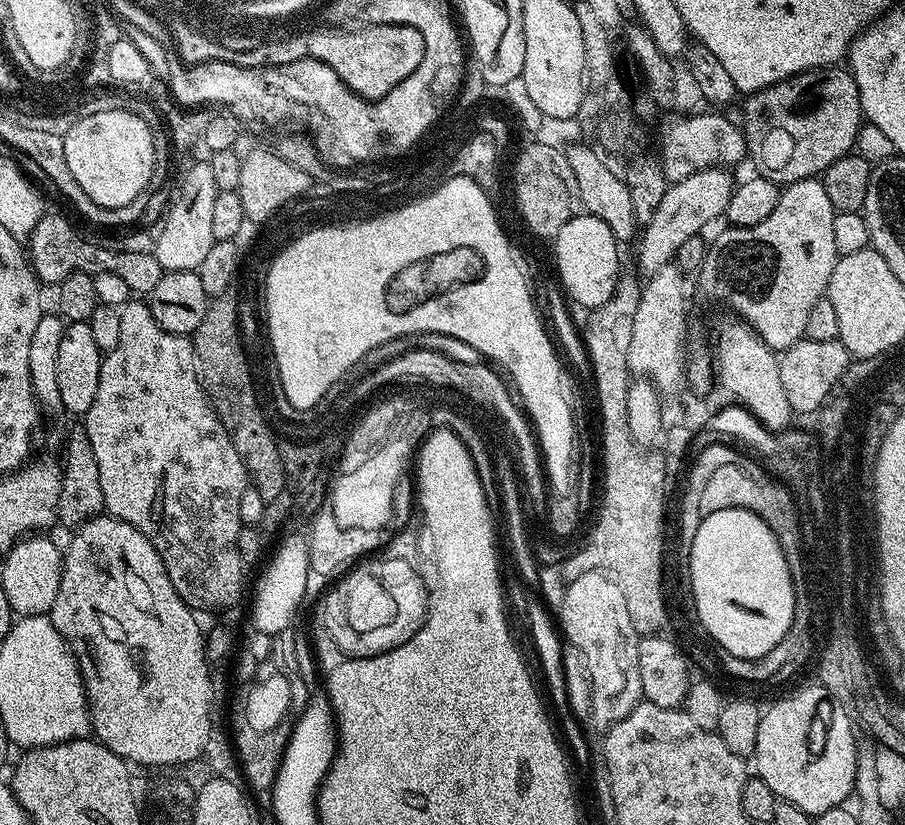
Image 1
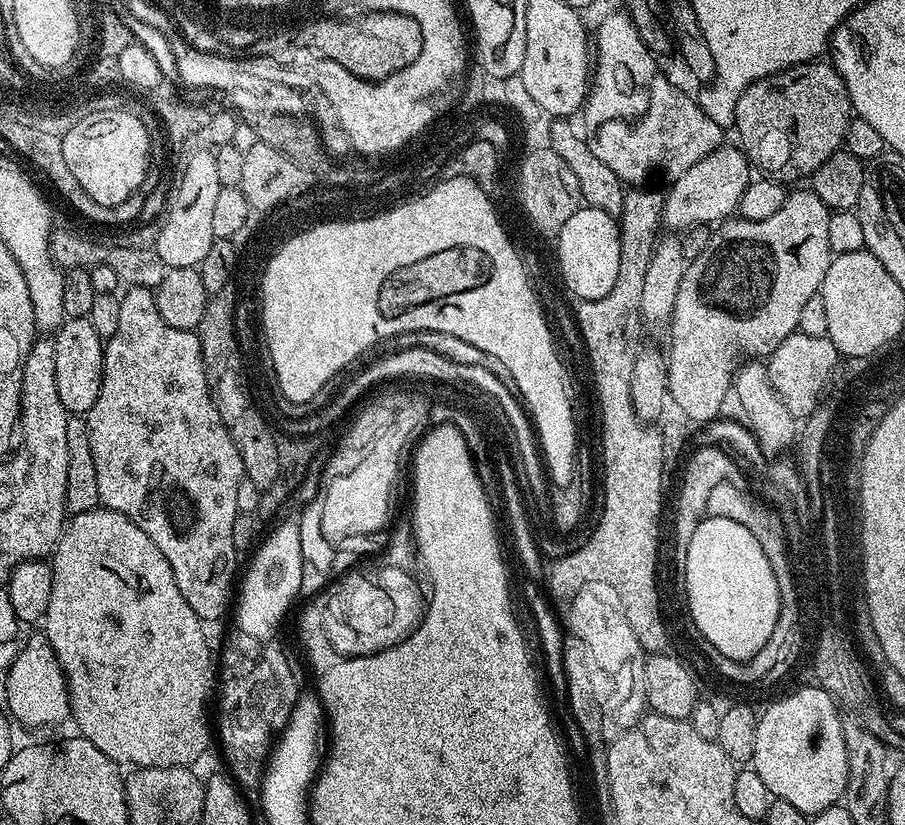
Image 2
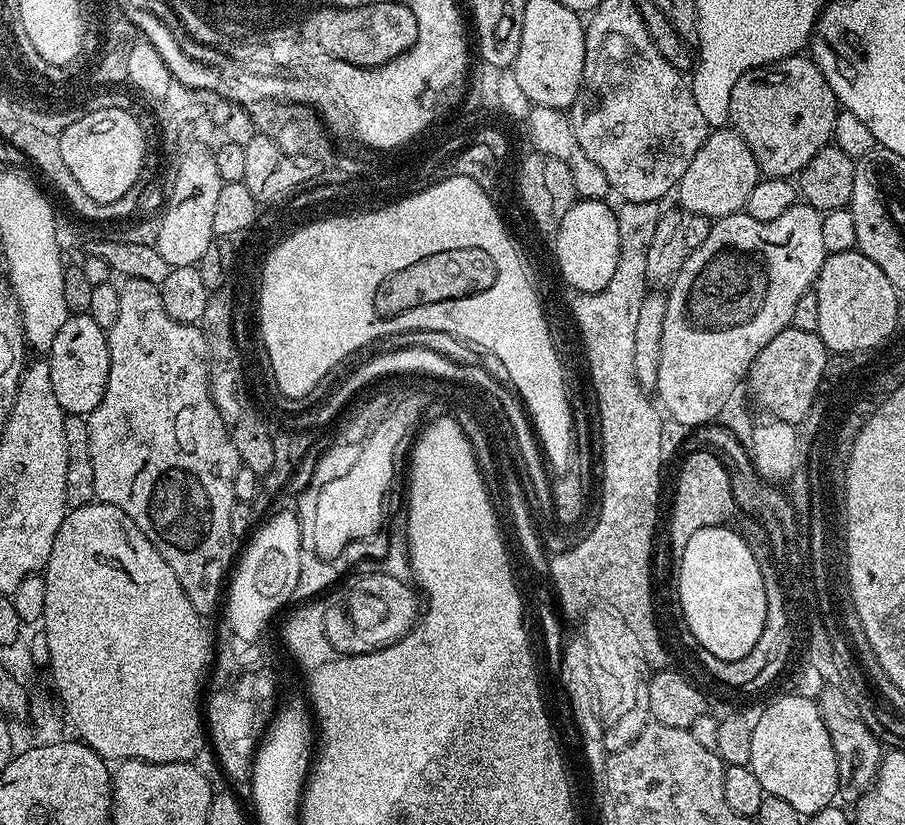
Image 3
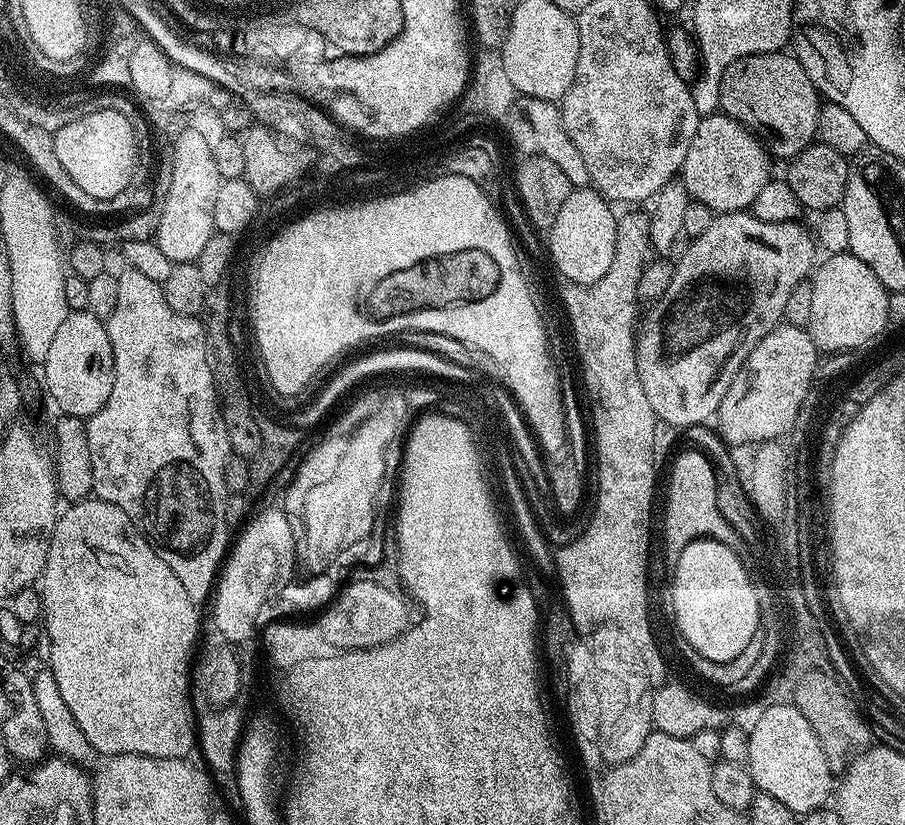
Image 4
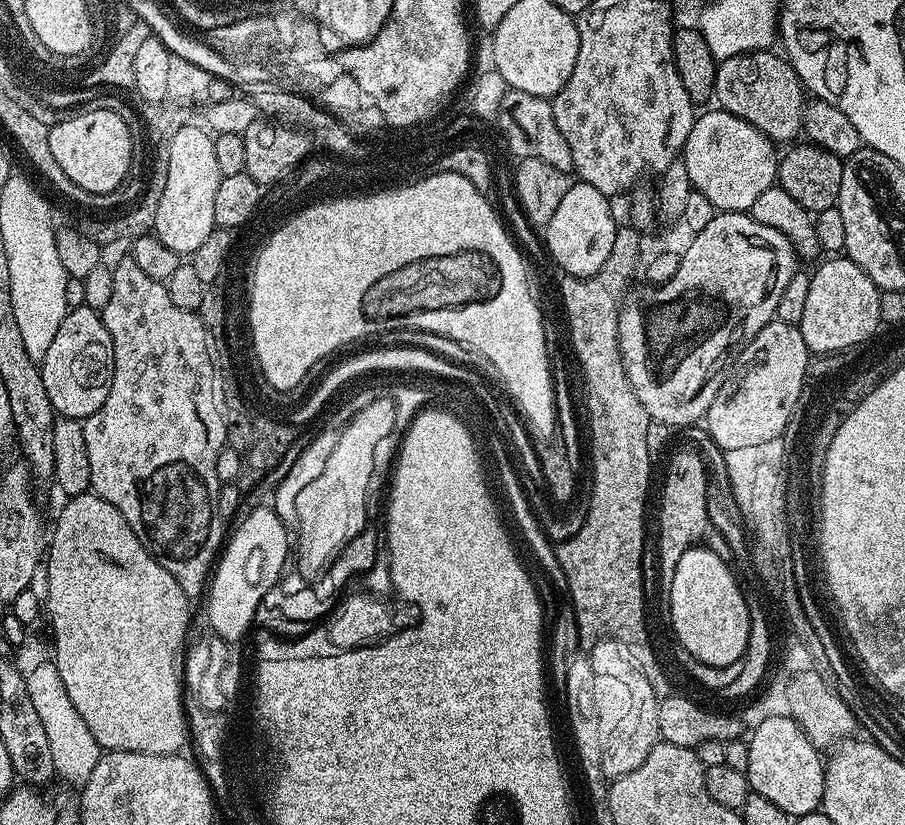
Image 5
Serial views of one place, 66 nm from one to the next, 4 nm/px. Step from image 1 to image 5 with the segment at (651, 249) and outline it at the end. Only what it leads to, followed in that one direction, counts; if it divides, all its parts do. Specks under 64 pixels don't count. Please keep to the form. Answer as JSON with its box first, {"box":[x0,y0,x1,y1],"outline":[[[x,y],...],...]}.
{"box":[682,110,778,213],"outline":[[[723,110],[715,111],[701,111],[692,124],[682,153],[686,174],[690,174],[693,189],[699,195],[701,192],[717,213],[748,212],[762,190],[777,183],[778,152],[773,141],[750,126],[750,122]]]}

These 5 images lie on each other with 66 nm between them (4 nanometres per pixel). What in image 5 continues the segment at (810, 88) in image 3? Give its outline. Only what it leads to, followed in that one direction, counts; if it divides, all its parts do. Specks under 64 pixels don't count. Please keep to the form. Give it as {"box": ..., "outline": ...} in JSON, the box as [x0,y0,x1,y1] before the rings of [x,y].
{"box":[714,50,806,145],"outline":[[[761,50],[759,52],[743,52],[734,58],[726,58],[719,61],[716,65],[716,79],[714,87],[714,100],[720,104],[719,107],[723,111],[734,114],[738,118],[742,118],[746,122],[750,122],[750,126],[757,128],[763,136],[775,142],[777,145],[787,145],[789,142],[795,141],[804,127],[804,114],[806,111],[806,89],[804,83],[800,81],[799,74],[792,69],[792,65],[788,63],[783,55],[775,56],[775,51]]]}

